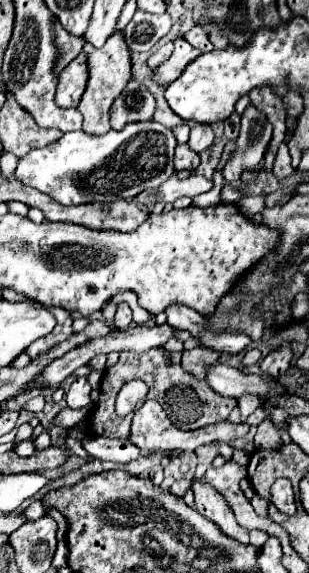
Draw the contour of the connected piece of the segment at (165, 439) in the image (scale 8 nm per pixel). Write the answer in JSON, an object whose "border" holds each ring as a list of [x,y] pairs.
{"border":[[[144,401],[144,405],[134,415],[132,429],[130,429],[130,441],[132,441],[132,445],[136,445],[140,449],[140,455],[146,457],[146,455],[152,455],[156,451],[164,451],[164,453],[174,451],[174,449],[194,451],[196,447],[206,445],[206,443],[214,443],[214,441],[230,443],[234,439],[244,437],[246,433],[248,433],[248,425],[232,425],[228,421],[222,421],[220,425],[210,425],[210,427],[204,427],[204,429],[196,429],[196,431],[180,431],[178,427],[172,425],[172,421],[166,417],[164,409],[156,401]]]}

